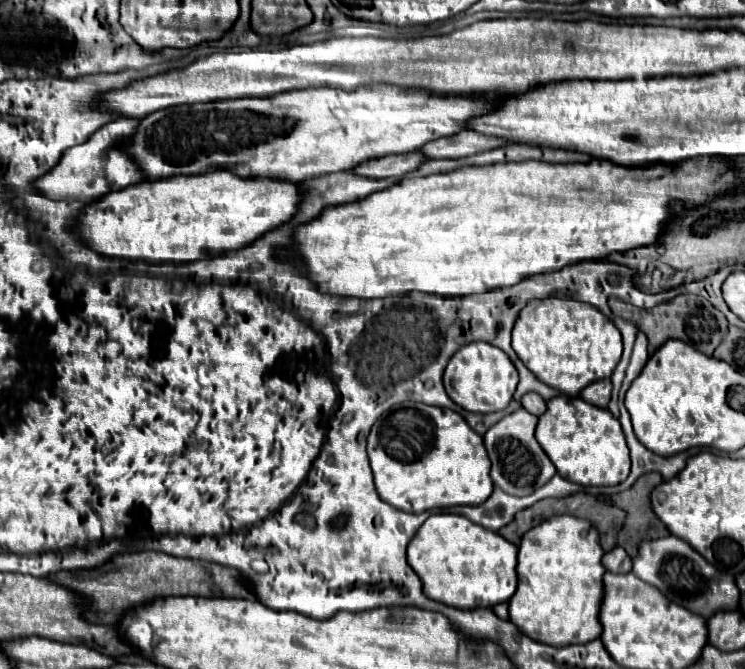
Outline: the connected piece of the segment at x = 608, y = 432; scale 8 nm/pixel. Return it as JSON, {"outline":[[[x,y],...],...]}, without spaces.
{"outline":[[[557,395],[557,397],[549,399],[547,411],[539,417],[535,437],[537,437],[539,445],[543,447],[543,451],[547,453],[547,457],[557,467],[557,473],[573,483],[579,483],[585,487],[589,487],[589,485],[597,485],[597,487],[599,485],[619,485],[629,475],[629,467],[631,467],[629,449],[627,449],[625,435],[623,435],[619,421],[611,415],[611,411],[597,409],[595,405],[589,405],[587,401],[583,401],[581,397]]]}

